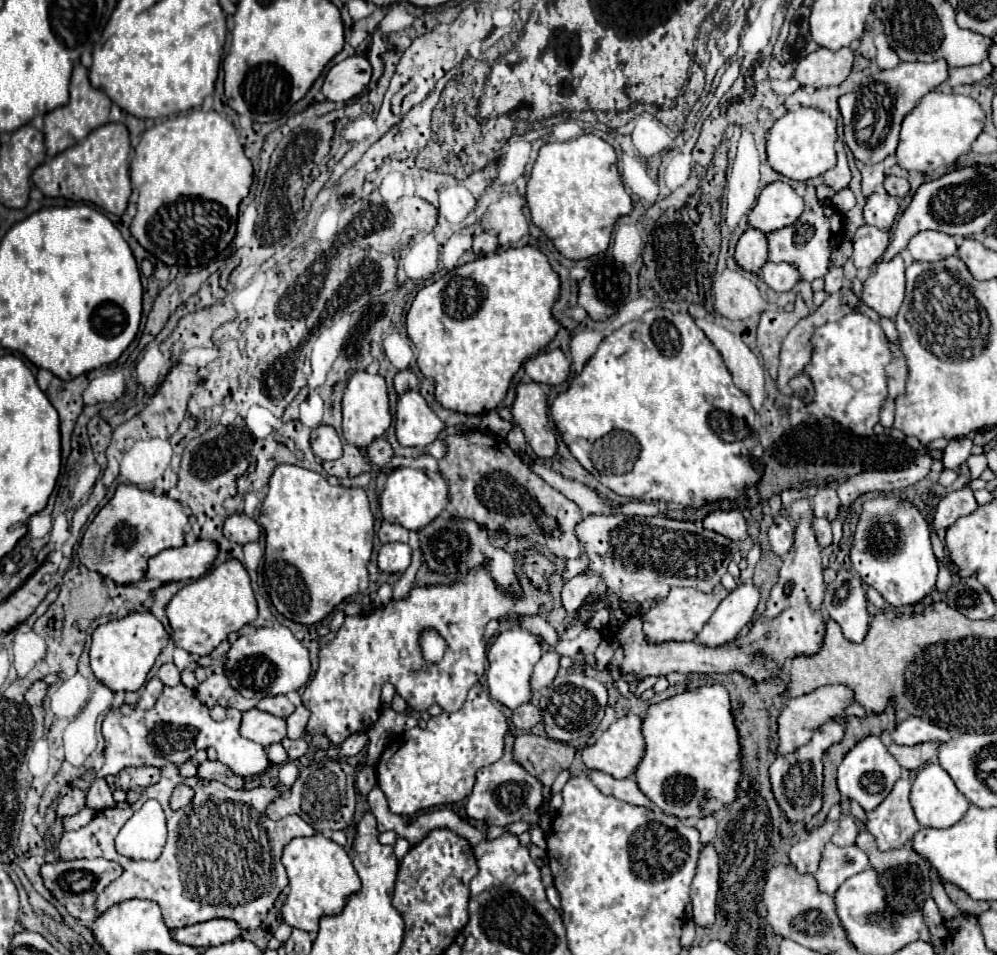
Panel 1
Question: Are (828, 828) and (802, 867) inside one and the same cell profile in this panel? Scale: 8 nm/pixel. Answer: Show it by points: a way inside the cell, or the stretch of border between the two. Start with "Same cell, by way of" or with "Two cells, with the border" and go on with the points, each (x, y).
Same cell, by way of (801, 864)

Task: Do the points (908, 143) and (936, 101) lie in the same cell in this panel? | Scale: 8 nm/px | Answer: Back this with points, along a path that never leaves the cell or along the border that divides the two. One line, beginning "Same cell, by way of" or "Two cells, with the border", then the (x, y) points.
Same cell, by way of (937, 130)

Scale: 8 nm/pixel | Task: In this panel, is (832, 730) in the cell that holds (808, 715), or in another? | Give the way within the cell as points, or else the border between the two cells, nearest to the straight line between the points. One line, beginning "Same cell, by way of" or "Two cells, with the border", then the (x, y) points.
Two cells, with the border (793, 752), (795, 749), (806, 745), (811, 740), (811, 737), (813, 737), (815, 729), (824, 725), (825, 721), (836, 719), (844, 724)

